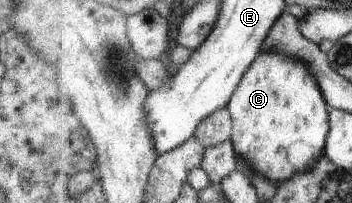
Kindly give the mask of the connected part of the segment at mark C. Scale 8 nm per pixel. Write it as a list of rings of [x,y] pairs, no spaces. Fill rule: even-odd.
[[[281,51],[260,53],[241,80],[228,108],[234,125],[231,139],[238,157],[247,159],[251,169],[273,181],[275,187],[289,183],[289,179],[301,175],[303,171],[313,171],[313,167],[323,159],[331,129],[331,107],[323,95],[317,76],[313,75],[309,64],[303,59],[289,57]]]

